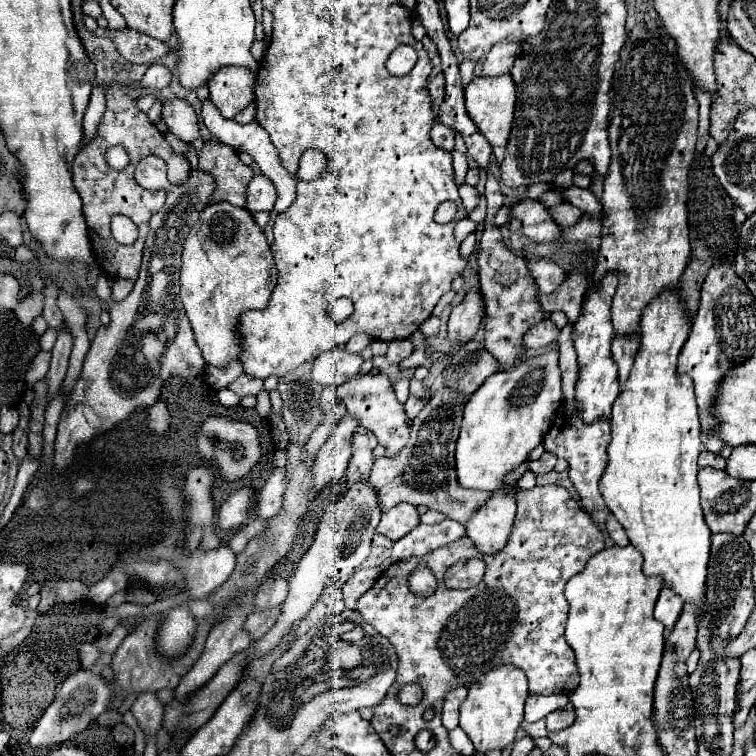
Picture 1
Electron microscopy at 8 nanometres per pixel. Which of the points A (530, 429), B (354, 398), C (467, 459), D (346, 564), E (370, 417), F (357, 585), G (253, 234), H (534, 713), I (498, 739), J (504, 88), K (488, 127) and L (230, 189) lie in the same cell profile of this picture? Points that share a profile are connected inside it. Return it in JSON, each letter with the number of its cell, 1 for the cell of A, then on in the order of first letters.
{"A":1,"B":2,"C":1,"D":3,"E":2,"F":4,"G":5,"H":6,"I":7,"J":8,"K":8,"L":9}

